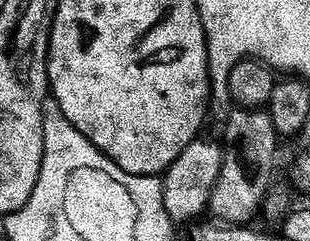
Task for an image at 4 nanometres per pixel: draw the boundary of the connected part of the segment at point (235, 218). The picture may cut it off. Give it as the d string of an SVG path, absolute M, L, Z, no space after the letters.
M234 107L234 112L225 120L225 140L223 139L223 155L219 178L211 190L208 211L214 212L218 221L227 224L248 225L256 212L262 211L263 205L270 195L269 183L273 180L273 167L277 164L277 139L279 133L268 111L260 108Z

